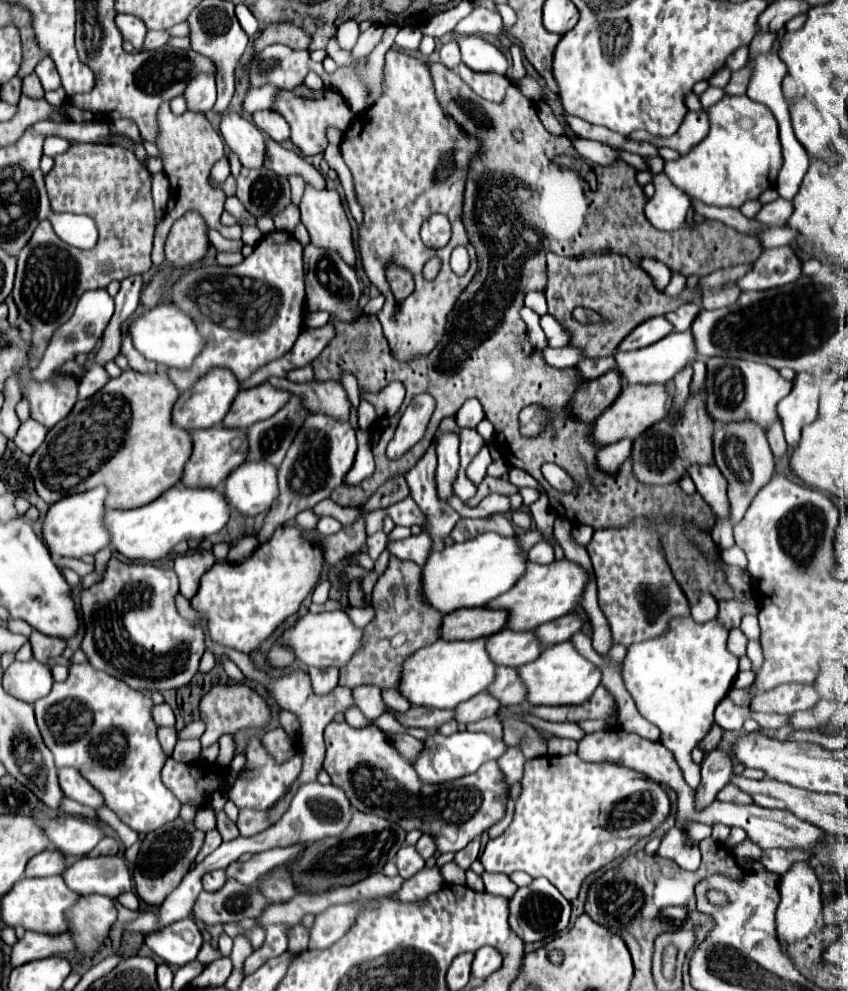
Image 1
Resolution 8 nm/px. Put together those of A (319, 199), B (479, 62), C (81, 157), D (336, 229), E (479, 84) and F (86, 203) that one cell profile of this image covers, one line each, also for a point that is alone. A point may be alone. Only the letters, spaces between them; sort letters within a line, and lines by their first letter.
A D
B
C F
E

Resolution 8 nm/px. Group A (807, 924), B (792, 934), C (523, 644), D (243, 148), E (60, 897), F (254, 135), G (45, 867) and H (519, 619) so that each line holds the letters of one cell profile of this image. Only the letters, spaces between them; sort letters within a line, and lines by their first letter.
A B
C
D F
E
G
H

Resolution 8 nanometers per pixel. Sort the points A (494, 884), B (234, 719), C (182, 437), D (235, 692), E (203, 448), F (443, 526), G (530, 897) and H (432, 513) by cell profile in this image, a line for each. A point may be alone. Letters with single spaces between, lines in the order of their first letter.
A
B D
C
E
F H
G

